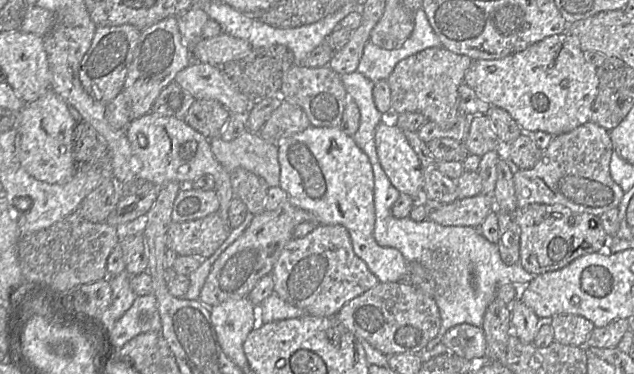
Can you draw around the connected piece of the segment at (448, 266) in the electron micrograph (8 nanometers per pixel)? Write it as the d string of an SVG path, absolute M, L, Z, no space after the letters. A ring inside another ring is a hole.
M358 71L341 75L347 93L360 110L360 126L353 139L370 159L374 173L375 226L374 238L382 247L396 248L408 263L419 263L429 270L435 280L434 299L441 315L441 326L437 336L425 349L431 351L441 343L444 334L454 326L469 324L481 327L488 305L495 299L498 288L513 284L524 287L534 276L520 264L507 265L500 256L497 243L489 242L478 227L441 225L428 218L417 222L410 217L396 218L392 206L400 196L384 172L376 149L376 127L386 116L376 107L373 98L374 82Z

